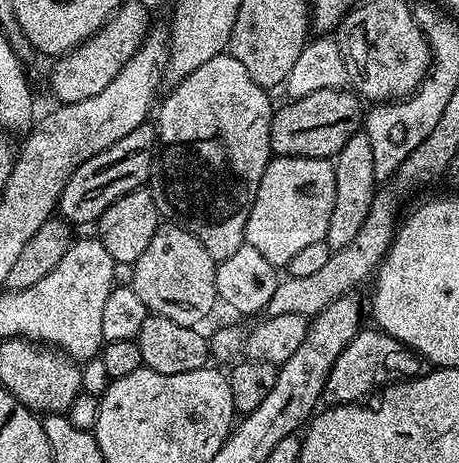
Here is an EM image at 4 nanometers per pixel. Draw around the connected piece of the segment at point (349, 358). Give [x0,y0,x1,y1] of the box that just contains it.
[323,329,425,404]

